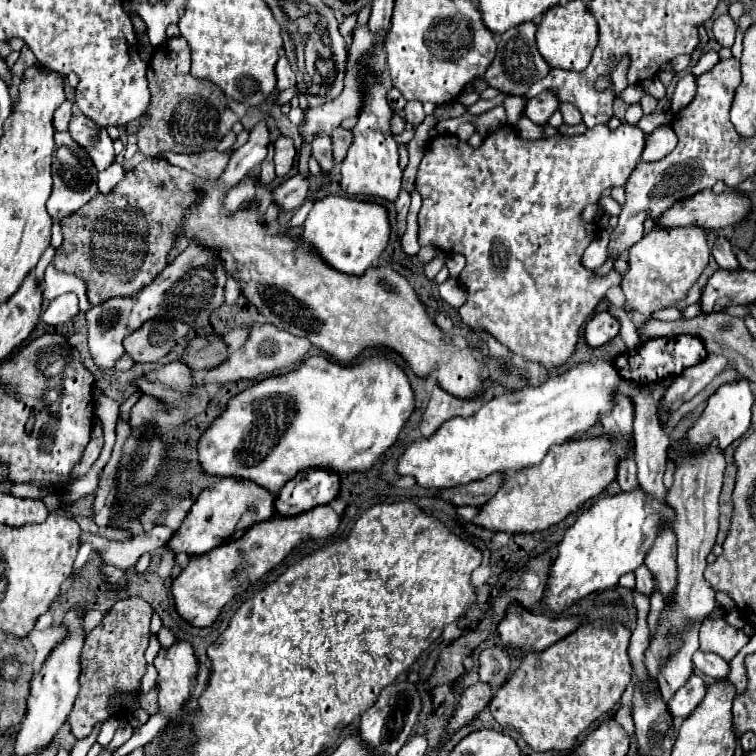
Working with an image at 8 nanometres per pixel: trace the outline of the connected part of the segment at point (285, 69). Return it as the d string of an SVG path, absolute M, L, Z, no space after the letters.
M280 53L280 59L276 63L276 91L286 91L286 89L292 89L296 85L296 79L294 79L294 71L290 69L290 63L286 59L284 53Z

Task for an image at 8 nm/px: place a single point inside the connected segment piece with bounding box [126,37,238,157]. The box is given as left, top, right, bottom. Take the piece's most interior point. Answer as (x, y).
(187, 115)

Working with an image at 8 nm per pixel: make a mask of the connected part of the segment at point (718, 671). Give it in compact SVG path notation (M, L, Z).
M698 649L692 661L694 661L694 667L700 669L704 675L710 675L714 679L726 679L728 677L730 665L716 653L704 653Z

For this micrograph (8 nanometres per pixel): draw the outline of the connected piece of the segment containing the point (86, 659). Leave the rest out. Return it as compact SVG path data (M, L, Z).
M130 597L116 601L104 619L86 635L84 651L80 653L80 693L68 717L72 735L76 739L88 737L96 723L110 719L110 699L114 695L138 693L140 679L146 673L144 651L150 639L150 619L152 607L140 597Z

